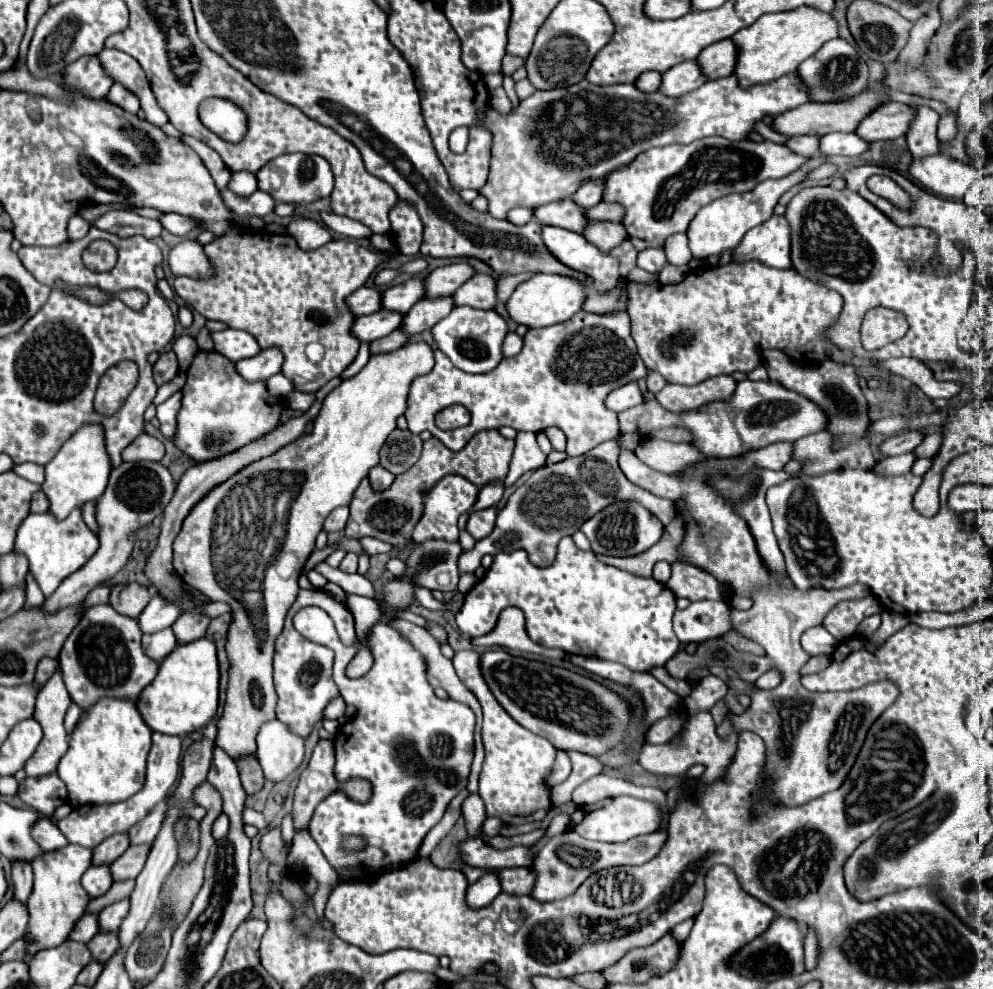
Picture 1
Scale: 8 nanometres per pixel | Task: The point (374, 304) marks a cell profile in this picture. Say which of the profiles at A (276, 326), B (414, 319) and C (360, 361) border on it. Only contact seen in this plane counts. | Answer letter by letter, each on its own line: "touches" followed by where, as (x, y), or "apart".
A: touches (346, 303)
B: apart
C: apart

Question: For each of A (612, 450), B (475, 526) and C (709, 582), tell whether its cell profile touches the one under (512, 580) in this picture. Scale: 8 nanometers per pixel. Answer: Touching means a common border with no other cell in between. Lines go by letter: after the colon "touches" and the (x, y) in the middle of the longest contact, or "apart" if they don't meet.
A: touches (528, 557)
B: apart
C: touches (671, 590)

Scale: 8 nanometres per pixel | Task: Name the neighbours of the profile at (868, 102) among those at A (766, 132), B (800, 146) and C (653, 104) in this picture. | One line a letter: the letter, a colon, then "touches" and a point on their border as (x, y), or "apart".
A: touches (779, 133)
B: touches (806, 134)
C: touches (791, 109)

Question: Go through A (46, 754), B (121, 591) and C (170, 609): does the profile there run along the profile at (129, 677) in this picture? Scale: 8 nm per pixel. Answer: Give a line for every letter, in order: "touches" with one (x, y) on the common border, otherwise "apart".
A: touches (65, 684)
B: touches (120, 612)
C: touches (139, 626)

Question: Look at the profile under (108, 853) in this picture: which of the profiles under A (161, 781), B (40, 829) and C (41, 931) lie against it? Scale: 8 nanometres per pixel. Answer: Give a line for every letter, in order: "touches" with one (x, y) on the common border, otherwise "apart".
A: touches (104, 839)
B: apart
C: touches (91, 857)

